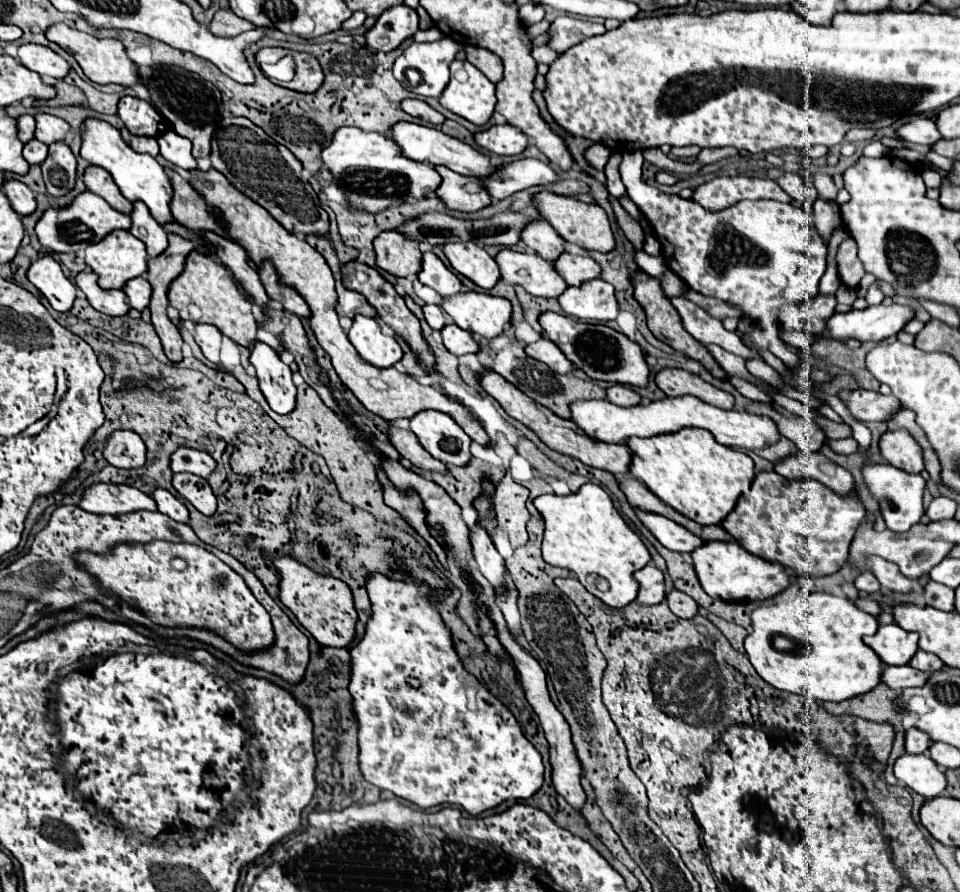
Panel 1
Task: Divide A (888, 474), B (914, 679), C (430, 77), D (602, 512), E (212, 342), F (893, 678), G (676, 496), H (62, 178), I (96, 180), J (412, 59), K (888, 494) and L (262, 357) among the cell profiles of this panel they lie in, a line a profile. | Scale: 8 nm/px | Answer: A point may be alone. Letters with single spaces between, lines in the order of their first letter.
A K
B F
C J
D
E
G
H
I
L

